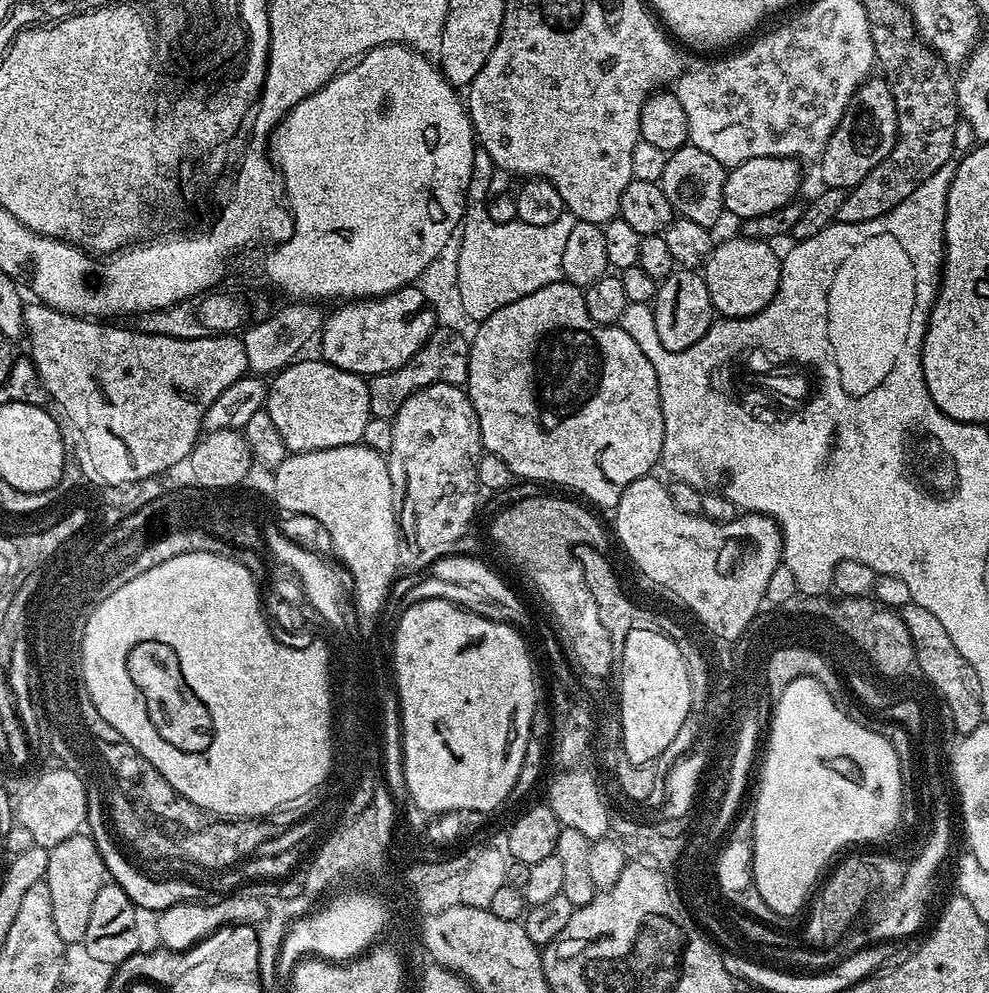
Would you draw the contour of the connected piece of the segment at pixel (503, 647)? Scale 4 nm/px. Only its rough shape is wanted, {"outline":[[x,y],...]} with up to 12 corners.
{"outline":[[419,601],[392,668],[407,795],[492,812],[536,668],[511,623]]}

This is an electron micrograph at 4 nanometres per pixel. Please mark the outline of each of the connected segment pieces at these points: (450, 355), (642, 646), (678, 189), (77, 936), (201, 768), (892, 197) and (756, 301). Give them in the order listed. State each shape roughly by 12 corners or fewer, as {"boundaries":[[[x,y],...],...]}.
{"boundaries":[[[437,327],[402,366],[368,380],[391,420],[431,384],[467,385],[469,337]],[[656,627],[626,634],[618,690],[632,757],[684,721],[682,650]],[[692,143],[668,153],[659,186],[677,217],[715,229],[726,169]],[[91,835],[49,851],[46,883],[65,946],[83,941],[105,882]],[[178,554],[82,623],[97,717],[264,818],[328,768],[320,642]],[[953,73],[894,98],[896,144],[836,220],[870,222],[953,159]],[[737,234],[702,265],[721,317],[761,312],[778,290],[781,257]]]}

